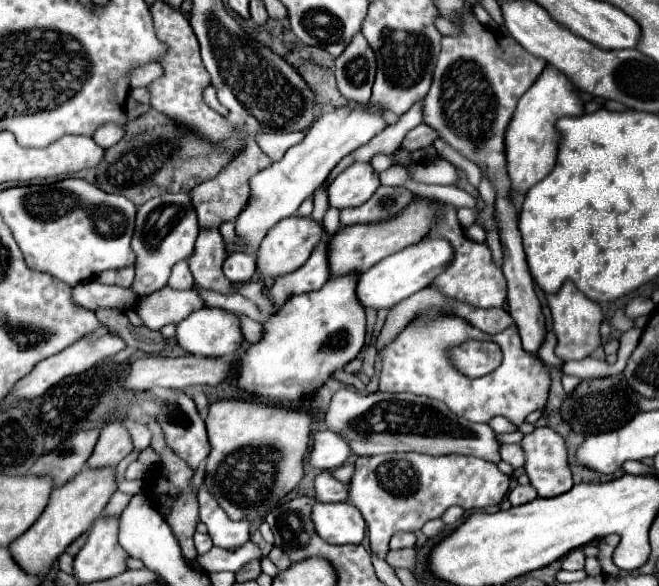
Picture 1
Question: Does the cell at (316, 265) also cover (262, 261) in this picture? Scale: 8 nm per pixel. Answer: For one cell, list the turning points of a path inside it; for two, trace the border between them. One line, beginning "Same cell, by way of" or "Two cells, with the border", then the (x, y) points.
Two cells, with the border (275, 280), (278, 277), (288, 275), (288, 273), (293, 273), (296, 269), (302, 267), (310, 258), (314, 247), (320, 243), (325, 234)

